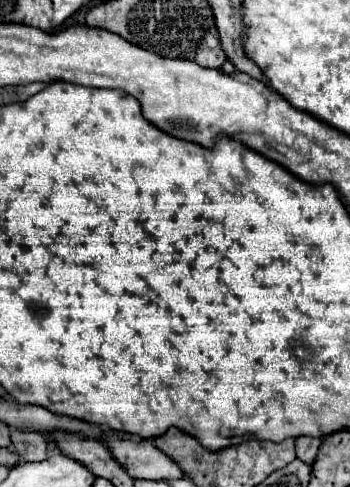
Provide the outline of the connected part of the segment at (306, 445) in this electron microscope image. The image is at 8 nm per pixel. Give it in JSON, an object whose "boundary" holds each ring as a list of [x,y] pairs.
{"boundary":[[[300,436],[296,438],[296,456],[304,460],[306,464],[312,464],[318,452],[318,446],[322,444],[322,438],[310,438],[310,436]]]}

